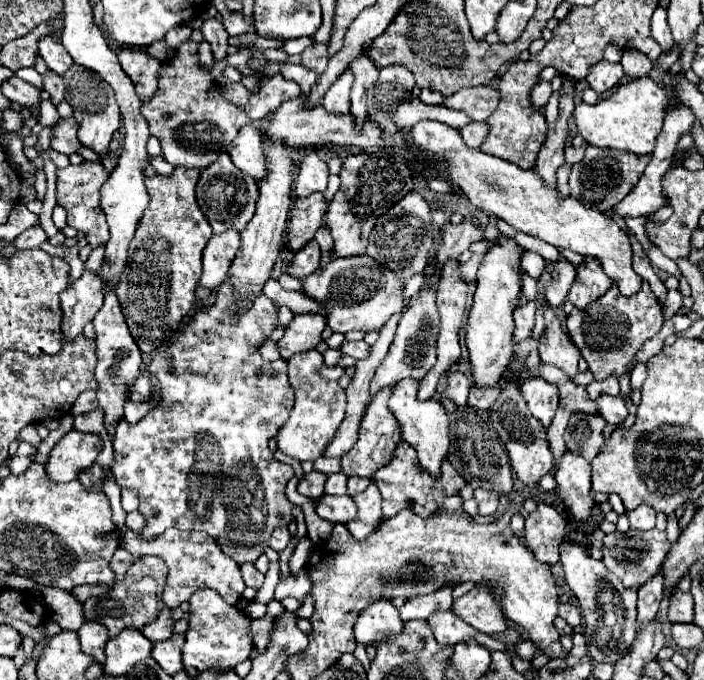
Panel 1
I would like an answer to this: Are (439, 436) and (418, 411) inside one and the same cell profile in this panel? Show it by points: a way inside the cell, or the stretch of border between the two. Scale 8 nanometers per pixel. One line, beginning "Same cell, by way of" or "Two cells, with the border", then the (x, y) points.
Same cell, by way of (423, 425)

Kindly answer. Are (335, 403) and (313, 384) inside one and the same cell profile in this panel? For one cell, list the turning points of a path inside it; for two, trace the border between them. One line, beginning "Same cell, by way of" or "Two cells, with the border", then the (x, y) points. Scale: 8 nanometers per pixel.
Same cell, by way of (327, 393)

